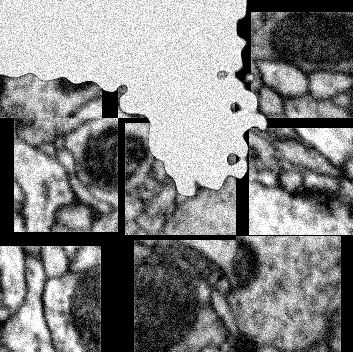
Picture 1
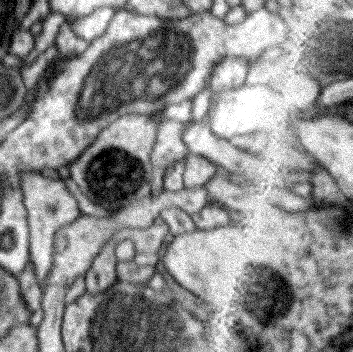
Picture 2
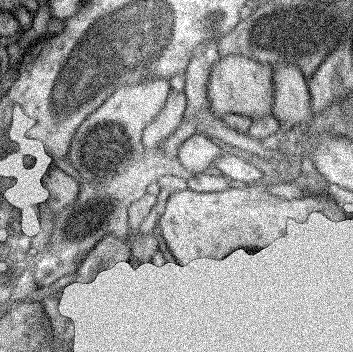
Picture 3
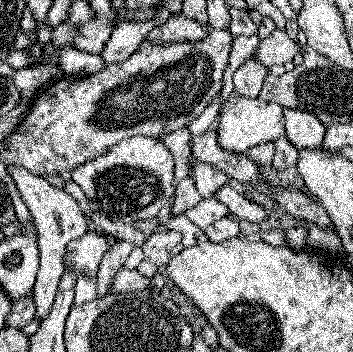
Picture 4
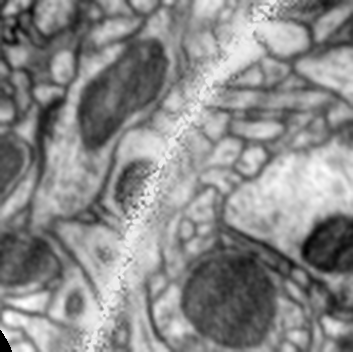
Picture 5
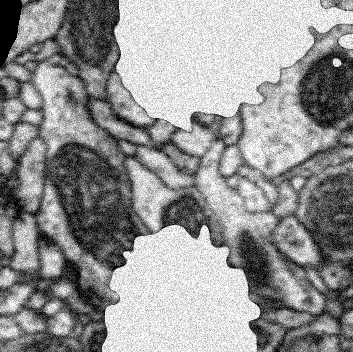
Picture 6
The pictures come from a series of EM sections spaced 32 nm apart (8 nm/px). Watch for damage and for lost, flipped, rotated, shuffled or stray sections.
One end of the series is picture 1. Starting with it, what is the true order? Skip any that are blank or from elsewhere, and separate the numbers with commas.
1, 4, 5, 2, 6, 3

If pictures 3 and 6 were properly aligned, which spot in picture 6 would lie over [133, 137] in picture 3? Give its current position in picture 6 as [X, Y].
[174, 195]

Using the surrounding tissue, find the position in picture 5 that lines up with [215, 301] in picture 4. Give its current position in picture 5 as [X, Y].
[292, 241]

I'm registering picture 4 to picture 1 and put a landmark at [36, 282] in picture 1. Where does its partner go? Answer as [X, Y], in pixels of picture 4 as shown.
[64, 305]

